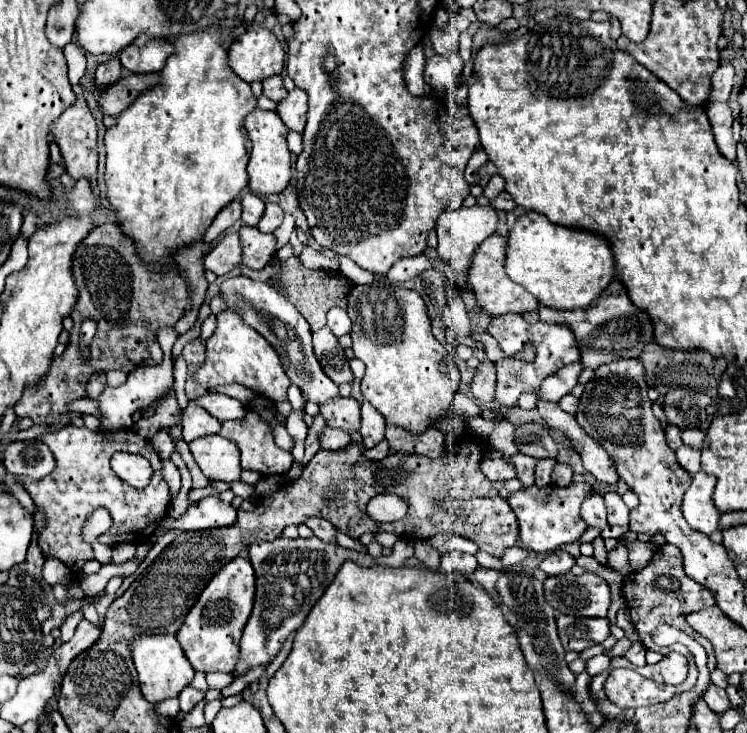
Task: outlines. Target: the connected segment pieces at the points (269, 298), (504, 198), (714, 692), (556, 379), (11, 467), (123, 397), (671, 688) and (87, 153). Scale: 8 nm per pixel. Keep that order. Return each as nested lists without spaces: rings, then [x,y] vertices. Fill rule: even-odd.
[[[244,275],[224,279],[224,283],[220,287],[220,295],[226,301],[228,309],[238,313],[246,325],[250,325],[258,333],[262,333],[262,337],[276,349],[286,375],[290,377],[290,381],[300,385],[302,395],[306,395],[308,401],[322,405],[326,399],[338,397],[338,385],[328,381],[320,363],[314,357],[310,327],[308,327],[306,319],[298,313],[298,309],[284,295],[280,295],[272,285],[262,283],[262,281],[254,281]]]
[[[502,191],[496,199],[490,201],[490,205],[496,209],[496,211],[514,211],[516,209],[516,203],[512,201],[512,195],[508,195],[506,191]]]
[[[710,685],[708,691],[702,695],[702,699],[704,699],[704,701],[708,703],[708,707],[710,707],[714,713],[718,713],[718,715],[722,715],[724,711],[730,709],[730,699],[728,699],[726,691],[720,689],[720,687],[716,687],[716,685]]]
[[[576,361],[572,365],[566,365],[564,369],[558,369],[556,373],[548,375],[542,381],[542,399],[558,403],[560,397],[564,397],[566,393],[570,393],[574,389],[574,385],[578,383],[578,377],[580,377],[582,369],[584,367],[580,365],[580,361]]]
[[[12,441],[4,451],[4,467],[12,475],[42,479],[54,469],[54,457],[42,441]]]
[[[162,327],[157,334],[157,341],[160,344],[163,352],[164,359],[160,365],[156,367],[138,367],[134,369],[130,375],[128,375],[128,381],[120,387],[112,387],[112,385],[106,385],[104,391],[100,393],[100,397],[96,399],[98,401],[98,411],[100,411],[100,427],[106,429],[106,431],[120,431],[120,429],[126,429],[128,423],[132,423],[132,415],[136,409],[144,407],[146,403],[156,403],[174,383],[174,375],[172,375],[172,369],[174,369],[174,363],[172,363],[171,351],[176,343],[179,335],[174,327]]]
[[[692,656],[691,659],[686,658],[689,673],[687,679],[677,687],[676,685],[654,683],[630,669],[614,669],[614,671],[610,671],[610,677],[606,679],[606,685],[604,685],[606,695],[612,703],[616,703],[622,709],[668,701],[682,692],[691,690],[697,682],[698,670],[693,662],[694,659]]]
[[[80,85],[74,87],[76,93],[76,103],[70,105],[54,123],[50,129],[50,139],[56,141],[56,145],[60,147],[62,153],[62,161],[66,167],[66,173],[72,179],[80,179],[80,177],[90,177],[92,179],[92,189],[96,189],[96,163],[98,163],[98,151],[96,151],[96,121],[90,115],[90,109],[86,105],[84,99],[84,91]]]

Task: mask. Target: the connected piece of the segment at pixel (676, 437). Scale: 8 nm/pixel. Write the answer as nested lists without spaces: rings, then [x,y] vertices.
[[[666,425],[666,441],[672,449],[682,447],[682,431],[676,429],[676,425]]]

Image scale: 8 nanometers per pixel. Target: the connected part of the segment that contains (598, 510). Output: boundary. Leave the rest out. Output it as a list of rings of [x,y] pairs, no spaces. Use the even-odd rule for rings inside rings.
[[[592,489],[592,493],[588,493],[588,497],[584,499],[584,505],[580,507],[580,511],[582,511],[582,519],[590,527],[598,527],[598,529],[606,527],[606,505],[600,491]]]

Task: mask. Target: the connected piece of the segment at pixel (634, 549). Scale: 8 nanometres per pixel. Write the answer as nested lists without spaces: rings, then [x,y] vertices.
[[[622,541],[622,545],[628,547],[632,571],[644,569],[644,565],[648,565],[648,561],[652,559],[652,553],[654,553],[654,549],[656,549],[652,543],[646,543],[646,541],[634,541],[634,543]]]

